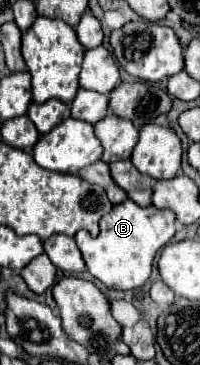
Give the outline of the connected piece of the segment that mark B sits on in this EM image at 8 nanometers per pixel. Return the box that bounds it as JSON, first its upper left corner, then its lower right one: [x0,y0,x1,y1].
[74,198,174,290]

